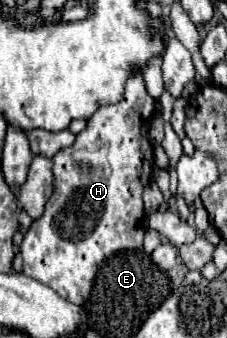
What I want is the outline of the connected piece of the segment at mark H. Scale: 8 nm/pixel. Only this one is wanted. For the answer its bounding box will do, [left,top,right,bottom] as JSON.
[21,74,155,306]

